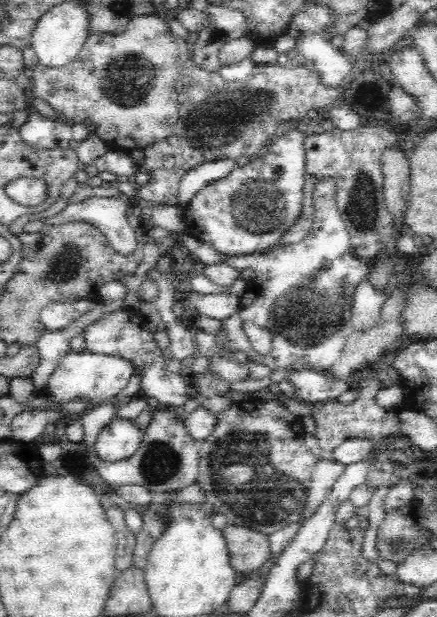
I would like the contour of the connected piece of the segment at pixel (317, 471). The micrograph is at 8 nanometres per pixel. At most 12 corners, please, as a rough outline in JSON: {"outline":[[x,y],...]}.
{"outline":[[323,457],[310,479],[301,525],[317,511],[345,465]]}

